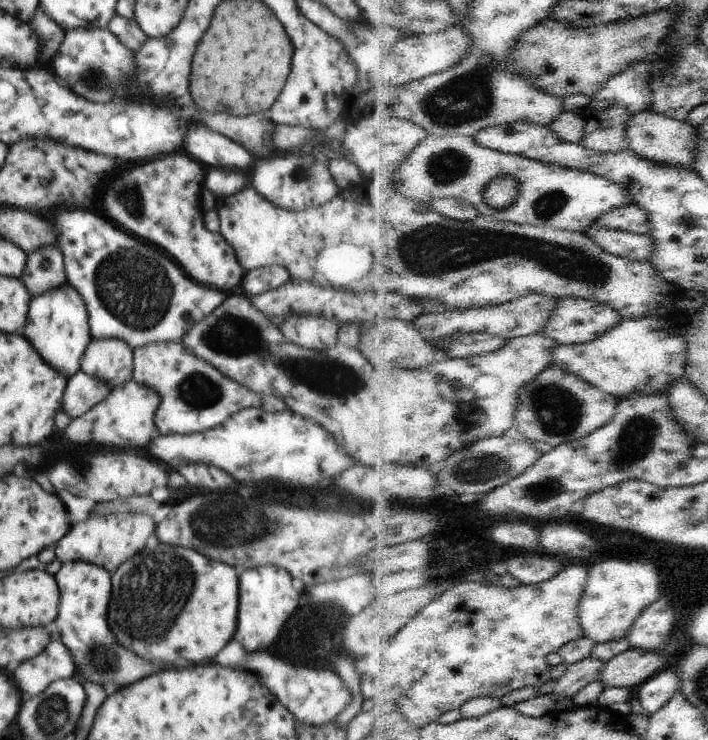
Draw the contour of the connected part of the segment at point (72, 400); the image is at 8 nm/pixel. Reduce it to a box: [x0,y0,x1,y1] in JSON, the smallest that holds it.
[60,371,111,420]

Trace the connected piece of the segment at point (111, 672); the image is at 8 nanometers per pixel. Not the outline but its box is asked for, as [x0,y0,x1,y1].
[53,562,154,694]

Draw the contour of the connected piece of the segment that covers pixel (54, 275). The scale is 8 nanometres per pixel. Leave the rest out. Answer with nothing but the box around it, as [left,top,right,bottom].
[20,246,69,297]

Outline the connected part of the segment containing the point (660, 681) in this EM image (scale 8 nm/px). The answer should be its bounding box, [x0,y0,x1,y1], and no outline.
[636,668,682,715]

